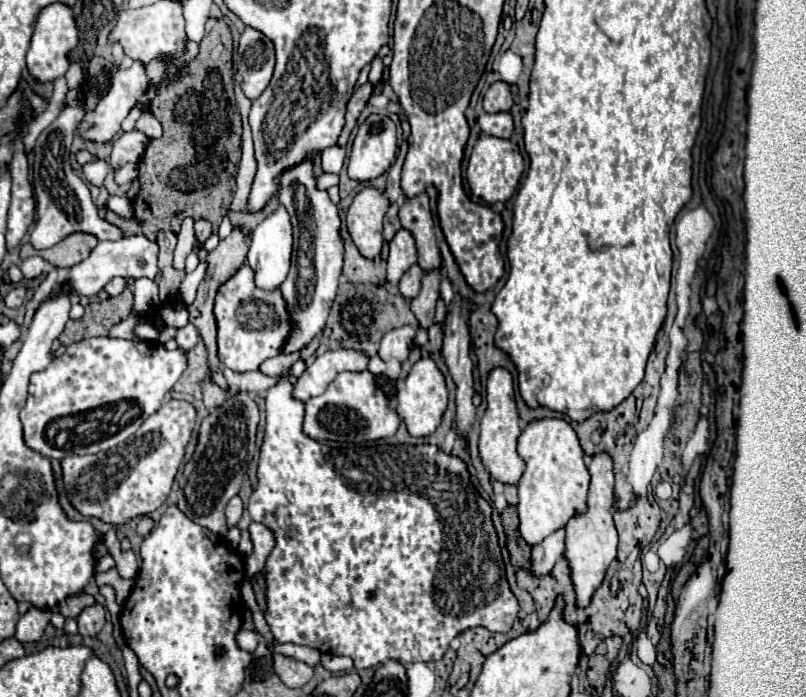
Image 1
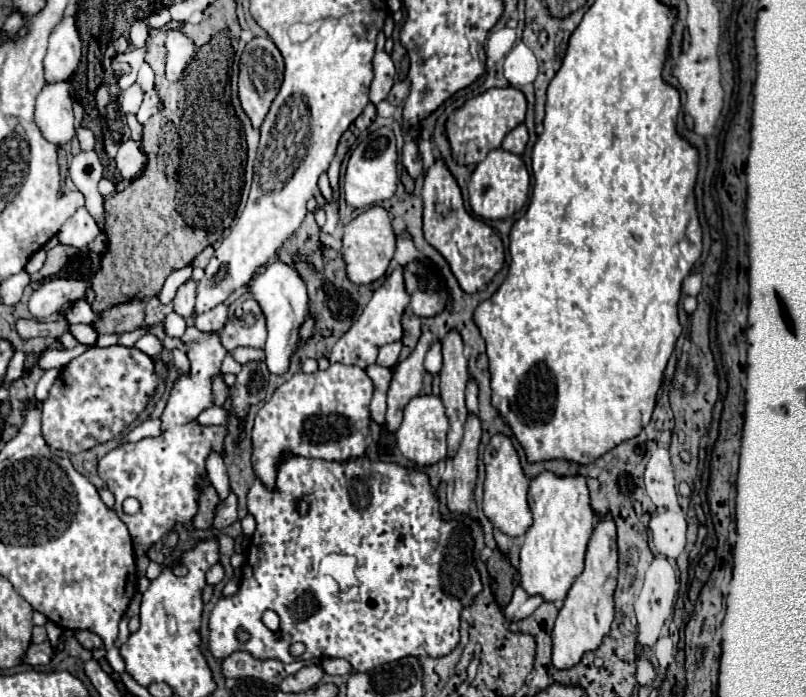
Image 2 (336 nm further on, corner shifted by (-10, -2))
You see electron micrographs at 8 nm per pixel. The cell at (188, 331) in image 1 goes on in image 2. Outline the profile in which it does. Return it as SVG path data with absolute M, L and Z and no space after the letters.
M193 279L185 281L185 283L177 289L177 295L175 295L175 299L173 299L175 311L177 311L181 317L185 317L185 319L189 319L191 313L193 313L193 305L195 305L195 287L197 287L197 283L195 283Z

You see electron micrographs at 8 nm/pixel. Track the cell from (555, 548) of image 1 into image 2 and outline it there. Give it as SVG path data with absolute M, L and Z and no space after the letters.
M519 585L515 587L513 591L513 597L511 597L511 603L503 609L503 615L507 617L507 621L519 621L519 619L525 619L529 617L539 605L541 605L541 597L529 597L525 593L525 589Z

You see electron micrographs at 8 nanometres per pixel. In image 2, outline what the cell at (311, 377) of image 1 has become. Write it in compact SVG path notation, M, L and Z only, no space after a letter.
M397 267L397 269L385 279L385 283L373 293L371 301L367 303L367 307L365 307L365 311L361 313L361 317L357 319L357 323L335 343L329 361L331 361L331 363L357 365L357 367L361 367L361 369L365 369L367 365L373 365L375 359L377 359L379 347L383 347L385 343L401 341L401 337L403 337L401 317L403 317L403 311L405 311L407 305L409 305L409 295L407 295L405 285L403 285L403 271L401 271L401 267Z

